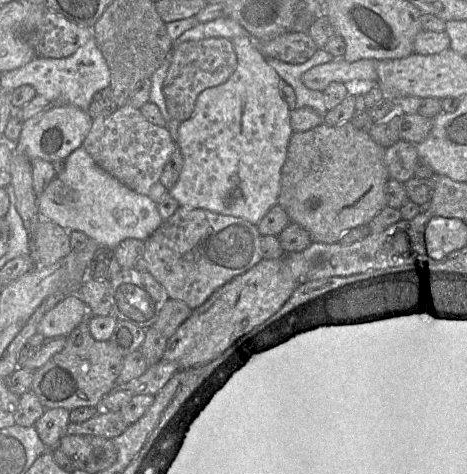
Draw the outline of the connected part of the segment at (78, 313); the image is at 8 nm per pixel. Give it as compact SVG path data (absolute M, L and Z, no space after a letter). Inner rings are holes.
M69 295L43 316L37 332L45 338L67 337L87 315L86 304L80 298Z

